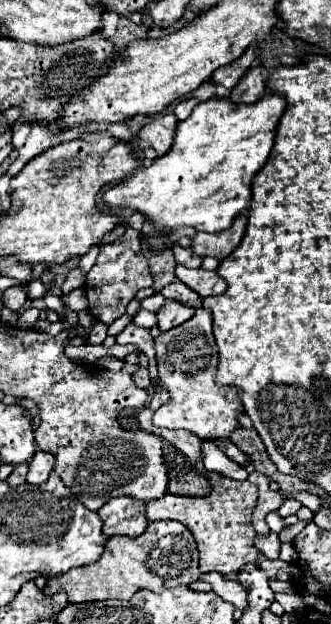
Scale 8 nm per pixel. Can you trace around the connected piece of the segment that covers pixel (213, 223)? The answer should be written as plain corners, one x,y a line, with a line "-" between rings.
265,94
249,106
239,106
231,100
197,104
187,120
177,122
169,152
107,190
103,194
105,206
141,212
153,224
171,230
181,226
211,234
227,230
251,204
251,180
271,154
283,110
285,100
277,94

